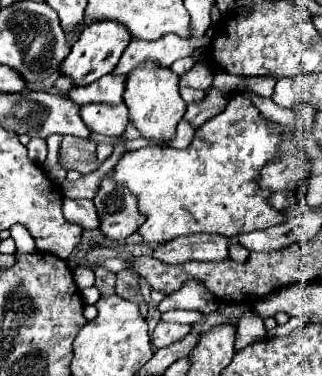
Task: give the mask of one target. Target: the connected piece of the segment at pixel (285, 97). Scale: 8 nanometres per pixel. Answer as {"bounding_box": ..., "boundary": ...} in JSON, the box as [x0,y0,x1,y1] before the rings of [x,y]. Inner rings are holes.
{"bounding_box":[271,78,301,112],"boundary":[[[279,78],[275,84],[275,92],[273,92],[271,100],[281,108],[289,108],[289,110],[297,112],[301,98],[299,98],[299,94],[295,94],[291,84],[293,84],[293,78]]]}

